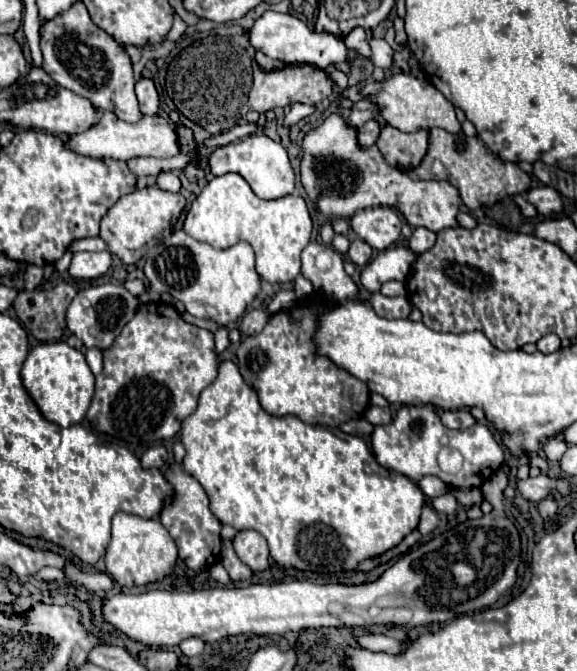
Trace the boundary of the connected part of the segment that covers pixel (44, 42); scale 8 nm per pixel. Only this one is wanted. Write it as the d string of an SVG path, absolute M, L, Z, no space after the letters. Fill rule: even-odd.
M82 1L56 15L56 19L44 21L40 27L40 49L44 57L42 69L64 89L88 99L96 111L112 111L118 119L134 123L142 117L142 113L134 95L130 55L126 53L124 45L116 43L106 31L100 31L100 37L98 31L100 29L92 23Z

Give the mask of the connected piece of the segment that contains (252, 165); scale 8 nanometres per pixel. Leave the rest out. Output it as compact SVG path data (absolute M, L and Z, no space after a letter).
M248 135L238 143L218 147L210 157L210 169L214 175L224 175L230 171L242 175L260 199L280 199L284 195L294 193L296 177L294 177L288 153L280 143L272 141L266 135Z

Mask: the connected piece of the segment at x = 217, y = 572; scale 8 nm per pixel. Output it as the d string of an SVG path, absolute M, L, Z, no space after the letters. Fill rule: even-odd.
M218 563L209 567L210 571L210 578L214 579L215 581L227 585L231 582L228 572L224 569L224 567Z

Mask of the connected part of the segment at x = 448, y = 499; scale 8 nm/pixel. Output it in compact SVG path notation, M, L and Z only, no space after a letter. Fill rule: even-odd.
M448 491L446 494L429 499L427 503L431 504L432 507L440 513L450 514L456 511L458 502L454 499L454 496L451 491Z

